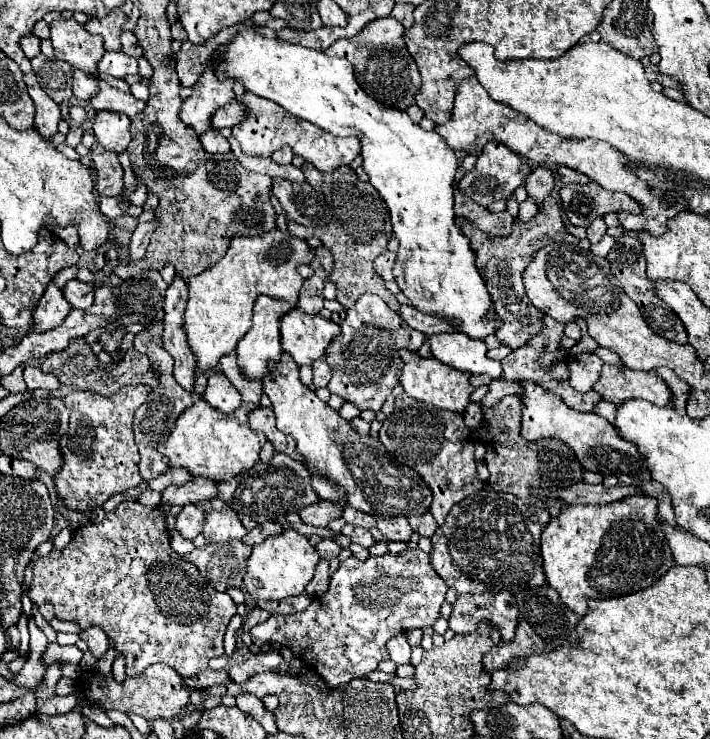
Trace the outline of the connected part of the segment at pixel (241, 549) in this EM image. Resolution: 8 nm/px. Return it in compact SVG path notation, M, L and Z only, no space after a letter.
M231 540L225 544L209 544L205 548L193 550L183 556L193 562L201 576L219 592L227 592L229 588L241 588L243 576L247 570L247 558L251 548L241 540Z

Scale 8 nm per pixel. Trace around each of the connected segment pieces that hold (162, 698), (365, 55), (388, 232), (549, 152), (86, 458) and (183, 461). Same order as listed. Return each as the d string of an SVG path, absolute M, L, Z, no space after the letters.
M153 664L147 666L139 676L127 676L123 684L117 684L113 680L113 676L103 676L99 672L81 672L79 676L79 690L77 694L87 700L89 704L97 706L97 708L115 708L121 712L135 712L141 714L145 720L157 720L157 718L165 718L165 720L173 720L175 716L179 716L179 712L183 710L183 706L189 702L189 692L191 688L183 686L181 676L165 666L165 664Z
M391 16L379 18L375 22L369 22L357 36L337 40L333 46L325 50L327 56L341 56L347 58L355 70L355 78L359 86L377 102L397 108L397 110L407 110L415 102L415 92L421 88L421 78L419 70L415 66L415 60L407 52L407 46L403 42L403 26L393 20Z
M341 166L333 172L307 172L305 176L313 188L331 198L333 206L333 218L325 228L329 232L319 232L319 238L333 254L333 272L329 274L329 282L337 286L335 300L347 310L355 304L355 300L361 294L373 292L381 296L389 304L389 308L397 312L399 310L397 298L383 286L381 276L373 270L373 260L377 258L377 254L387 250L387 240L393 236L389 210L383 198L369 182L361 182L355 170L351 170L349 166Z
M475 76L459 82L457 92L455 92L455 106L453 106L451 118L443 126L437 126L435 132L455 152L479 156L487 142L497 140L497 142L509 146L509 150L513 150L515 154L525 156L527 160L533 160L537 164L561 164L561 166L579 170L581 174L589 176L593 182L597 182L605 190L631 194L637 202L641 202L643 214L637 222L627 220L627 224L625 224L627 230L637 230L637 232L649 230L649 232L659 236L667 230L667 222L671 218L675 218L677 212L687 210L687 206L681 198L667 198L665 200L665 198L657 198L657 196L649 194L649 186L627 170L627 166L625 166L627 158L623 158L623 154L613 150L613 146L609 146L601 140L571 140L571 138L563 138L559 134L553 134L553 132L541 128L533 120L525 118L523 114L515 112L511 107L501 104L501 102L495 102L485 92L485 88L479 84L479 80Z
M125 386L113 396L99 396L95 392L83 392L75 390L65 396L65 406L71 410L71 424L69 434L61 438L61 450L63 450L63 470L55 476L57 482L57 494L65 500L67 508L73 508L77 512L91 510L95 506L103 506L113 494L125 492L135 488L143 478L139 474L139 452L133 442L133 416L135 410L145 402L149 396L149 386Z
M195 400L195 404L177 418L177 426L171 430L167 442L163 444L161 454L169 458L169 466L183 466L193 476L213 478L217 482L229 482L237 474L251 470L257 460L263 444L267 442L265 434L249 428L247 422L247 404L243 402L233 414L223 414L209 406L205 400Z

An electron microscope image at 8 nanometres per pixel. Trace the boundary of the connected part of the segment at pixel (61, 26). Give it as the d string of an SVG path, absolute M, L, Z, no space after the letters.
M57 18L51 22L51 42L55 58L69 62L89 74L97 72L97 62L103 58L103 38L93 36L75 18Z

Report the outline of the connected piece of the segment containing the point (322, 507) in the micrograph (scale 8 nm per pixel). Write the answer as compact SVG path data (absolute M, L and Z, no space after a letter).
M319 500L311 506L305 506L299 510L299 518L303 524L311 524L311 526L319 526L319 528L325 528L333 518L339 518L343 512L341 504L335 504L335 502L325 502L325 500Z

